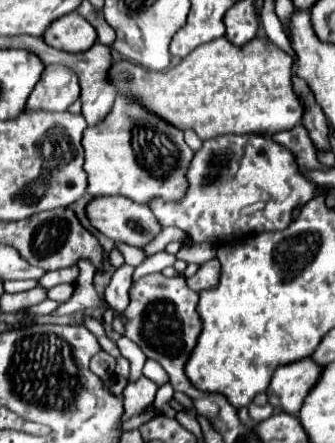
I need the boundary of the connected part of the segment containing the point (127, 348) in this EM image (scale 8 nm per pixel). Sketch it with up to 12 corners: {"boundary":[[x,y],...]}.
{"boundary":[[120,337],[118,349],[130,361],[128,383],[142,377],[147,359],[128,337]]}

